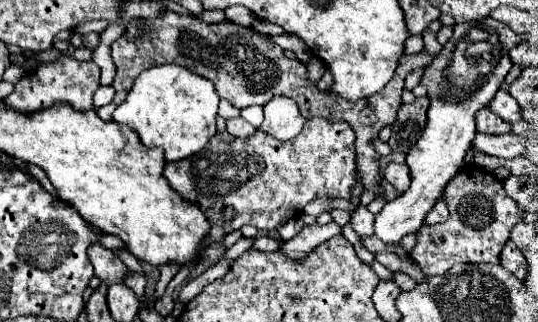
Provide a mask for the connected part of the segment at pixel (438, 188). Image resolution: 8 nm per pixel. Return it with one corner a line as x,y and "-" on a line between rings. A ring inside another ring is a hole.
491,16
453,26
451,40
443,46
443,50
421,76
421,84
427,86
427,96
431,100
427,110
427,124
423,128
423,136
407,154
407,166
411,168
411,188
399,198
387,202
385,208
375,216
375,236
381,242
397,244
403,236
415,234
437,198
443,196
447,182
465,166
465,152
475,138
475,114
481,108
487,108
495,92
501,88
509,68
513,66
509,50
519,42
521,38
509,26
493,20
-
453,50
467,50
467,54
473,54
475,68
465,72
461,78
447,76
447,68
453,64

